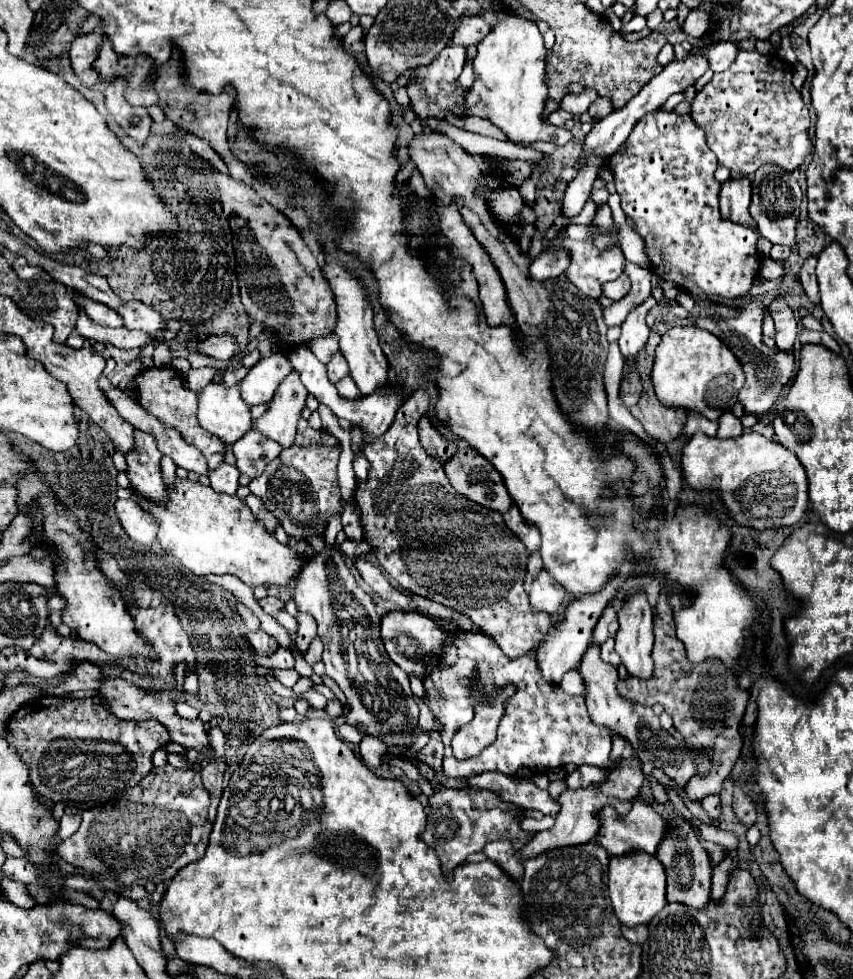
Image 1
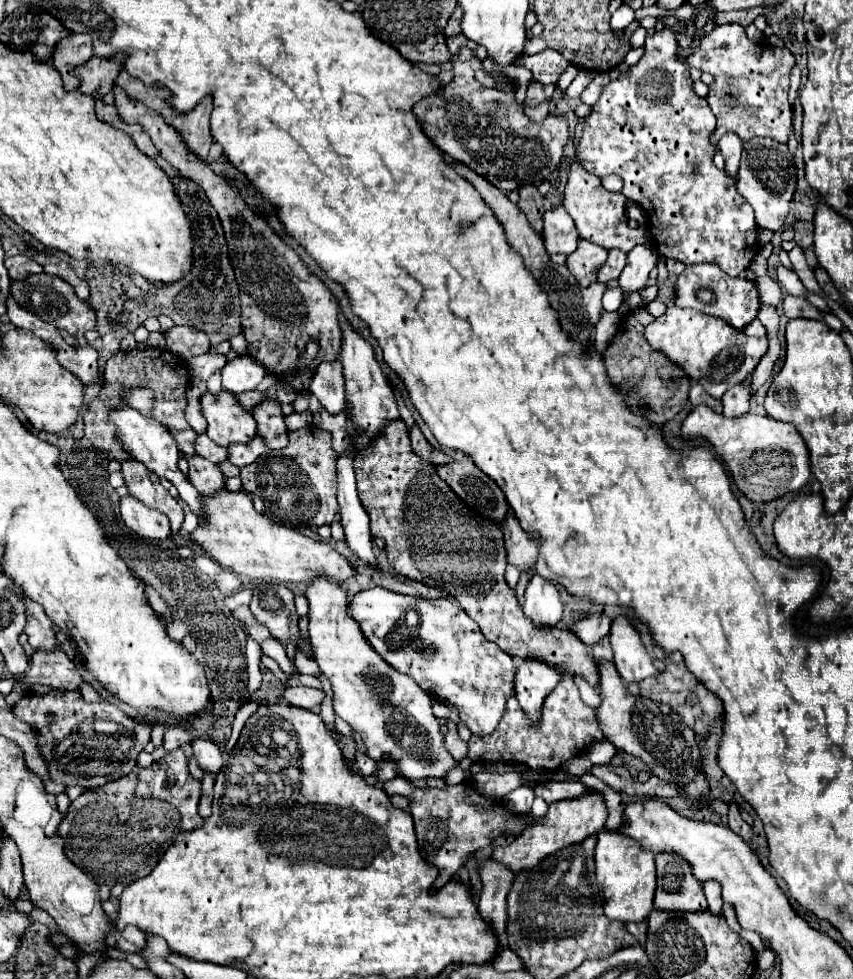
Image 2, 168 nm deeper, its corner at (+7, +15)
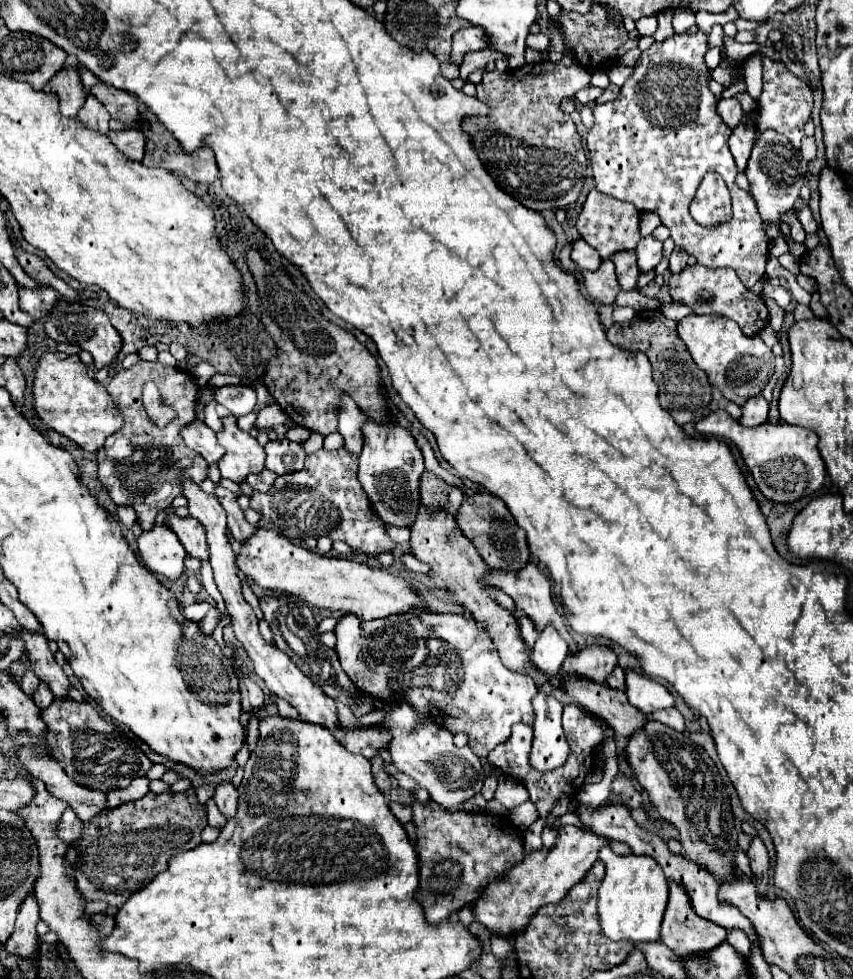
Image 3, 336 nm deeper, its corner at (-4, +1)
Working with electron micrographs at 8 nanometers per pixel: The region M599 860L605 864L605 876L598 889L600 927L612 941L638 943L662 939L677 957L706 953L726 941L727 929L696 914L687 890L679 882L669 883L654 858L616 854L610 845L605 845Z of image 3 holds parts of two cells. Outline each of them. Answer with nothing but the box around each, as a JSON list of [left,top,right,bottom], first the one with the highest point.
[[598,845,669,942],[660,882,726,957]]

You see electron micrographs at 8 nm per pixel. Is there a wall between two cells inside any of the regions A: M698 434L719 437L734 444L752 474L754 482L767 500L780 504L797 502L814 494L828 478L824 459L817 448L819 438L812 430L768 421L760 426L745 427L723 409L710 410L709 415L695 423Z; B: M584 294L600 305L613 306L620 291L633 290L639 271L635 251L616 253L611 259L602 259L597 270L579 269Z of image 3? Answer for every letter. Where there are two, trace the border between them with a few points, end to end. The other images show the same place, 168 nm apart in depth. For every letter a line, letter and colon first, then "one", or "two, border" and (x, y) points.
A: one
B: two, border (611, 258), (616, 274), (621, 290)

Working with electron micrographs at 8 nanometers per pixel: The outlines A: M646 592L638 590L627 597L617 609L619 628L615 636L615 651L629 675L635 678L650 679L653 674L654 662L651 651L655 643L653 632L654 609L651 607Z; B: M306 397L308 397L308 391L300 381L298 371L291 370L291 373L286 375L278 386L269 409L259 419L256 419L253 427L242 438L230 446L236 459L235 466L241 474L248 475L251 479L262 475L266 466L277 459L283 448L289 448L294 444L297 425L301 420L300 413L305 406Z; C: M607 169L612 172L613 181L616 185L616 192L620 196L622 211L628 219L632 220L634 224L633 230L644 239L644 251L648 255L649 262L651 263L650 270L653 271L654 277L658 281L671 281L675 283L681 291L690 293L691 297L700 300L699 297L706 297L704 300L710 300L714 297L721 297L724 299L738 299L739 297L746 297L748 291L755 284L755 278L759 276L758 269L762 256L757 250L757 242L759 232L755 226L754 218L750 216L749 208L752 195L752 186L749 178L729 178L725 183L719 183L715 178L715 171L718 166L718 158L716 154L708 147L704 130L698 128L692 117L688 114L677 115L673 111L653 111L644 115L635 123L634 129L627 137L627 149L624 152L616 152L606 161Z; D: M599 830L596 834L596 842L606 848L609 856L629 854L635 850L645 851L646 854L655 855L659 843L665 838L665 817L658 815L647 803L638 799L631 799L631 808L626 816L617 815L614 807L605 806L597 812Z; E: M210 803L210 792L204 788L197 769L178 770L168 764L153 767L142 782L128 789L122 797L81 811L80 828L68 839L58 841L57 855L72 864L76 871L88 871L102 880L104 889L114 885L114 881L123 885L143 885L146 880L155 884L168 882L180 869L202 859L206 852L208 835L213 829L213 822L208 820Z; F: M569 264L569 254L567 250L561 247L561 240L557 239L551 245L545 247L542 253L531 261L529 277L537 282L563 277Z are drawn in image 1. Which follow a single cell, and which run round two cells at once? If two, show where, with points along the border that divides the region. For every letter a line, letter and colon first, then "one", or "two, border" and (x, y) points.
A: one
B: two, border (253, 425), (268, 437), (283, 447)
C: two, border (721, 184), (718, 191), (718, 210), (721, 217), (732, 222), (744, 224), (756, 231)
D: one
E: one
F: one

